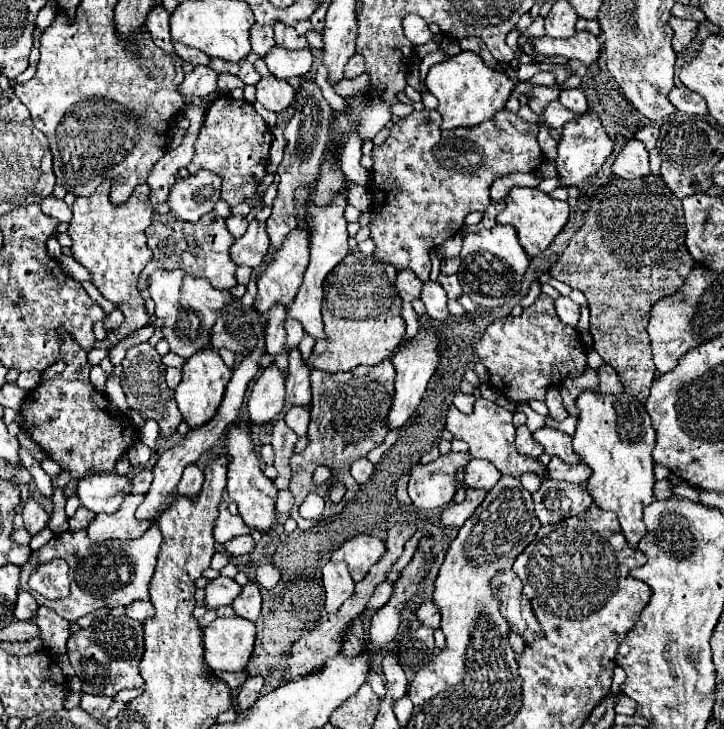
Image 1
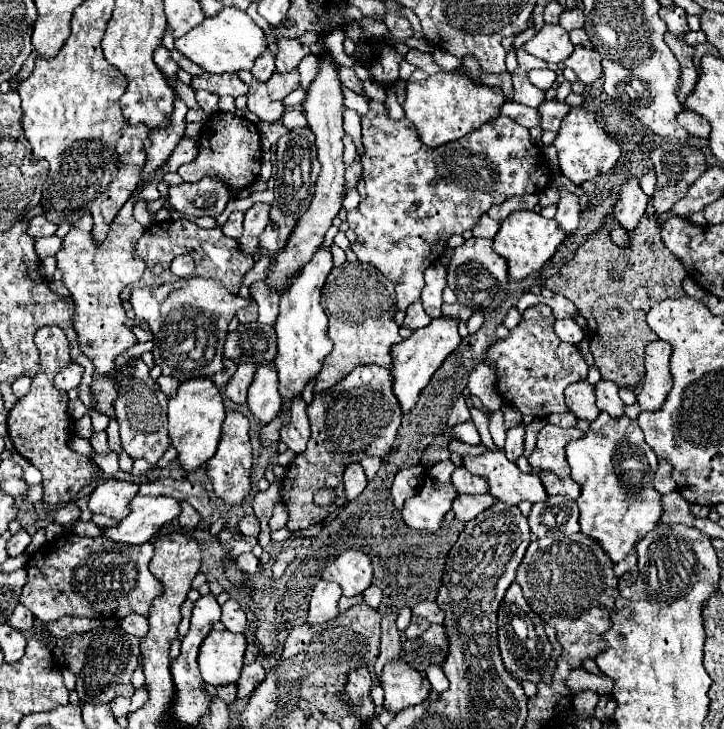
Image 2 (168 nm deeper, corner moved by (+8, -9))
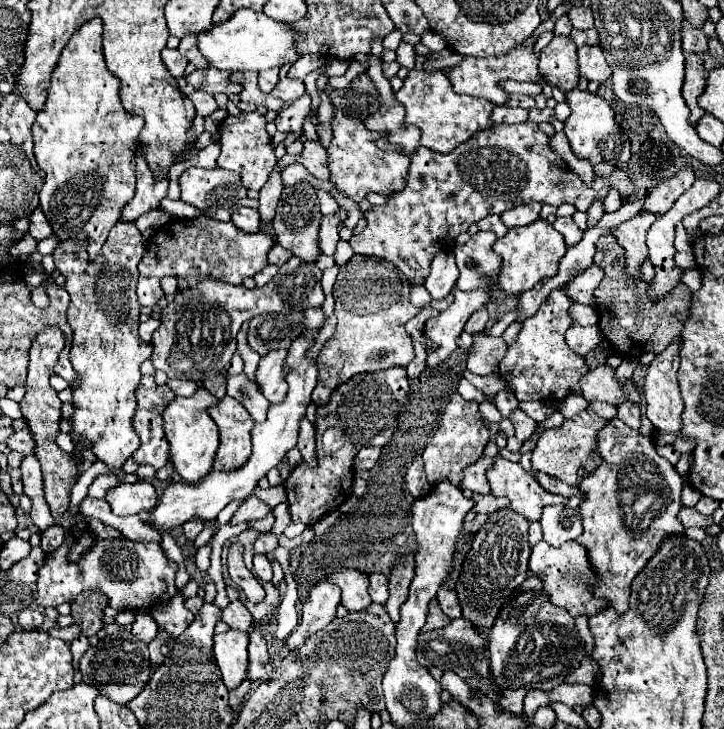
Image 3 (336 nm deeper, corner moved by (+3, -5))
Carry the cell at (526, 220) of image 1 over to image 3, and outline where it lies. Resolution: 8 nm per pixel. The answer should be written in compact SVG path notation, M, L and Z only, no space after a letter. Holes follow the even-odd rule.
M538 219L534 225L522 229L510 229L506 237L498 239L492 247L502 257L502 267L498 273L498 287L506 295L522 295L524 291L534 289L542 279L554 277L558 271L558 263L566 253L566 245L562 235L544 219Z

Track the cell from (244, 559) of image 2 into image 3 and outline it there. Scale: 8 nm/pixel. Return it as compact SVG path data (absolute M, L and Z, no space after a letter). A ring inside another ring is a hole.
M258 553L254 555L254 571L264 581L272 579L272 565L270 565L270 561L268 561L266 555L258 555Z

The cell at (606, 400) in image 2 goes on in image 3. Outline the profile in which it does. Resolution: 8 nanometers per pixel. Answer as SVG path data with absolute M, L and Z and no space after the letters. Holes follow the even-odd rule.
M628 401L618 407L618 419L624 421L630 429L640 429L640 407L638 405L630 405Z

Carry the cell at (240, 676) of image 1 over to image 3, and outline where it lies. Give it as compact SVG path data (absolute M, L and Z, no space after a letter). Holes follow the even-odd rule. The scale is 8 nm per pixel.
M244 679L242 685L240 685L240 689L230 691L230 707L232 707L232 709L238 709L238 707L244 703L244 699L248 697L248 691L250 691L250 681Z

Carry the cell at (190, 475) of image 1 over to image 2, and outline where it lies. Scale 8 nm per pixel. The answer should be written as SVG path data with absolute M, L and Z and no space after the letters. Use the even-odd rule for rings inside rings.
M181 503L181 513L179 513L179 523L183 527L197 527L201 521L199 513L189 505L189 503Z

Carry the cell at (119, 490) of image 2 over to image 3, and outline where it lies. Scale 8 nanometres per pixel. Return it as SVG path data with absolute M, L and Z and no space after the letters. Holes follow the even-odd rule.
M138 481L138 483L122 483L106 493L106 501L112 507L114 515L138 515L142 511L154 509L158 495L152 483Z

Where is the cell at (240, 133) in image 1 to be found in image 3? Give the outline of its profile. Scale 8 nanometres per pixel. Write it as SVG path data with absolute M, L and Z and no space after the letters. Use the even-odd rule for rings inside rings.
M260 111L240 113L238 117L226 117L220 123L220 135L222 135L222 141L220 141L222 153L218 157L218 165L222 169L240 173L246 189L260 191L264 187L264 183L268 181L270 169L274 169L274 165L276 165L274 143L266 131L266 117Z

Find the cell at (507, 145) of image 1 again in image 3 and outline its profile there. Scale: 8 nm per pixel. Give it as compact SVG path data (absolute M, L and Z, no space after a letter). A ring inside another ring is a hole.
M370 55L370 67L368 67L368 75L370 79L378 85L378 91L382 93L382 111L374 113L374 117L368 117L364 123L368 129L376 129L376 131L384 131L386 137L382 137L382 141L378 141L378 145L382 145L382 149L398 149L398 151L408 151L410 153L410 173L408 173L408 183L400 193L394 193L388 197L388 205L386 207L374 207L372 211L364 213L368 225L362 233L352 235L350 239L350 247L354 249L354 253L360 255L368 255L368 257L382 257L390 263L394 263L412 283L422 283L426 279L426 275L430 273L430 263L434 259L434 255L442 249L438 239L446 239L450 235L450 227L454 233L454 239L466 231L466 225L470 227L472 223L478 223L480 219L484 219L490 213L502 215L504 211L518 207L518 205L526 205L530 201L540 201L540 203L548 203L548 205L556 205L560 207L562 203L572 203L578 211L588 211L588 207L594 201L604 201L610 187L618 189L622 199L628 199L630 195L634 195L634 183L628 175L626 169L614 169L612 175L594 175L592 185L588 187L586 183L582 183L582 179L552 151L550 147L550 137L540 131L540 127L536 123L520 123L520 125L492 125L492 129L486 131L478 131L474 137L470 137L470 141L458 145L458 149L454 149L448 155L438 155L426 147L420 147L416 141L420 141L418 135L418 127L404 127L404 113L402 107L394 101L394 91L390 87L390 81L382 75L382 61L374 55Z

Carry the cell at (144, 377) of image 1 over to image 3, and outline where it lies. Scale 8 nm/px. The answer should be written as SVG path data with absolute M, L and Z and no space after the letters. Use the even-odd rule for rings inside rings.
M144 375L136 389L136 413L132 417L132 427L140 437L140 447L134 453L134 461L148 463L160 469L168 463L168 441L162 433L162 413L176 395L168 385L156 385L154 377Z

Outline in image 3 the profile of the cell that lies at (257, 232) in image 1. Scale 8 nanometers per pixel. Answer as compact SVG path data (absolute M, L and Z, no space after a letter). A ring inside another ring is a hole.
M274 167L274 171L270 173L270 179L268 183L260 189L260 217L262 221L272 221L274 219L274 211L276 211L276 205L278 205L278 199L280 199L280 193L284 189L284 183L282 183L282 177L280 177L282 169L280 167Z

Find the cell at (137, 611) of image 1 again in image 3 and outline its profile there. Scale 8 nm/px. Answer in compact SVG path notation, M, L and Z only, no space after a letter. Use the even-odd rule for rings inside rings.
M140 613L140 615L136 615L136 619L132 623L132 633L134 633L136 639L140 639L144 643L150 643L158 635L158 625L150 615Z

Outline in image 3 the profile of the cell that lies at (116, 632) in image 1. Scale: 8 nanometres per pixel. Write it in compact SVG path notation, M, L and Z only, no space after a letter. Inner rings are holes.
M130 631L108 635L96 647L88 647L84 657L80 659L80 671L82 671L82 679L88 685L96 685L100 695L120 705L126 705L144 689L146 681L150 679L148 645L144 641L138 641Z

